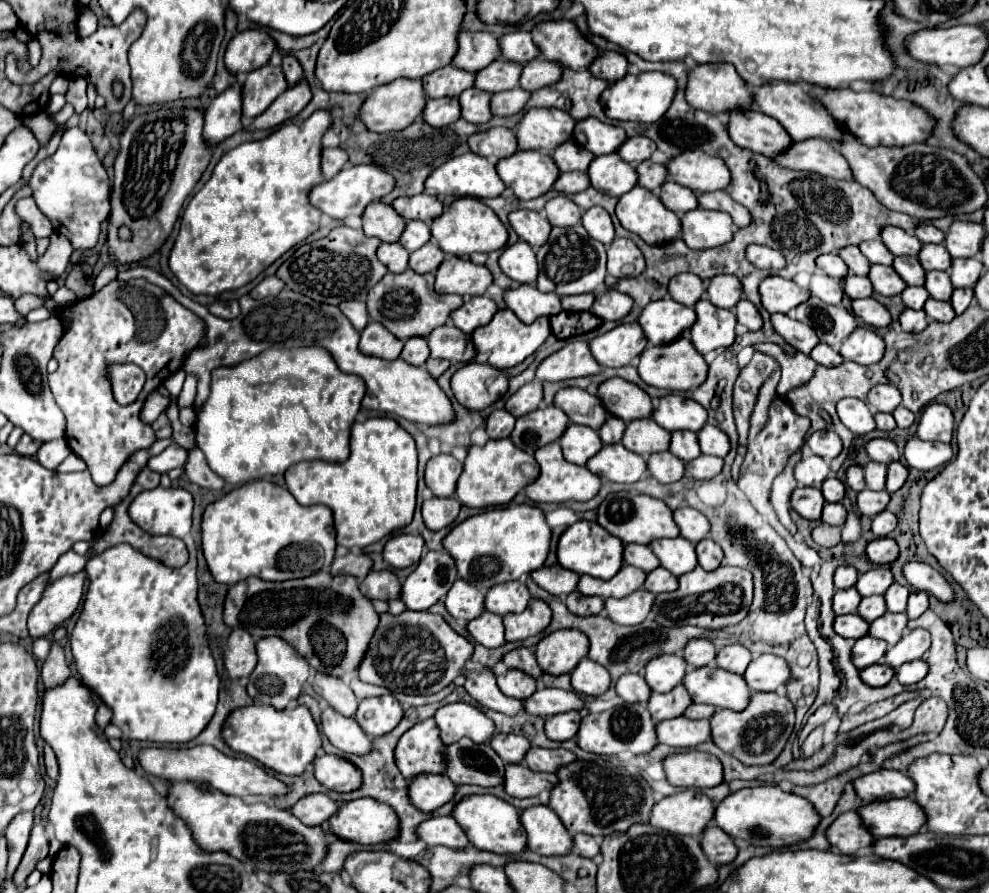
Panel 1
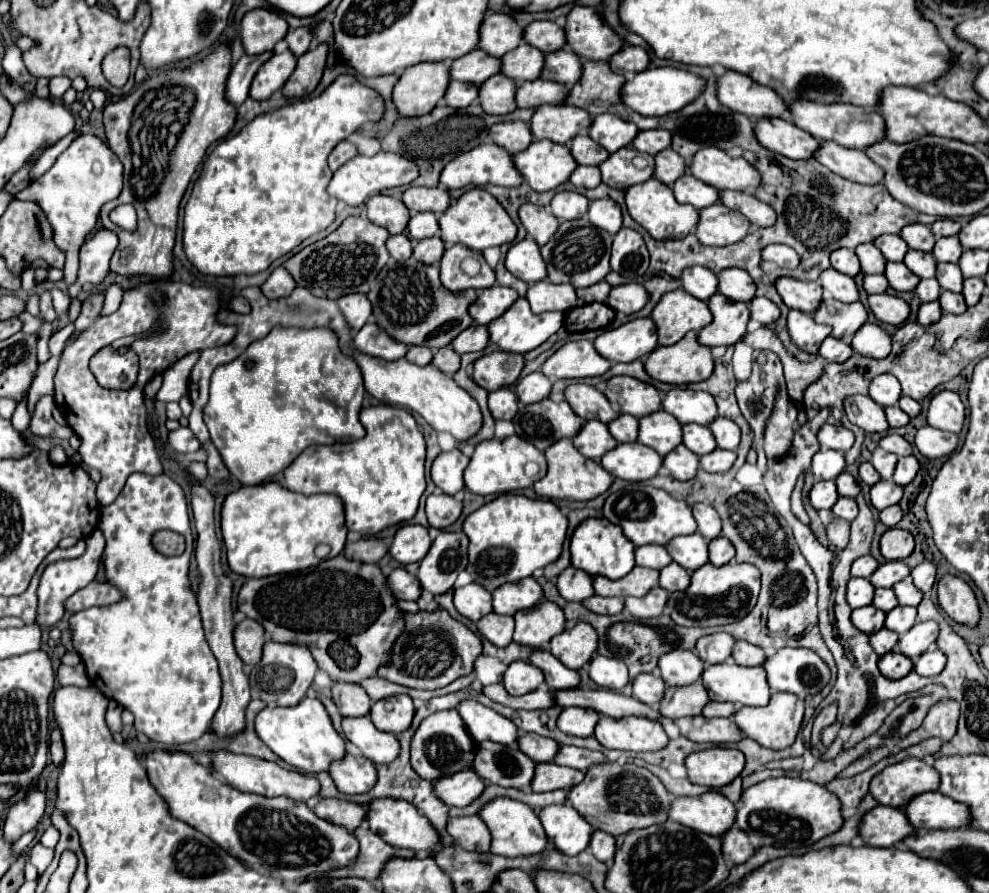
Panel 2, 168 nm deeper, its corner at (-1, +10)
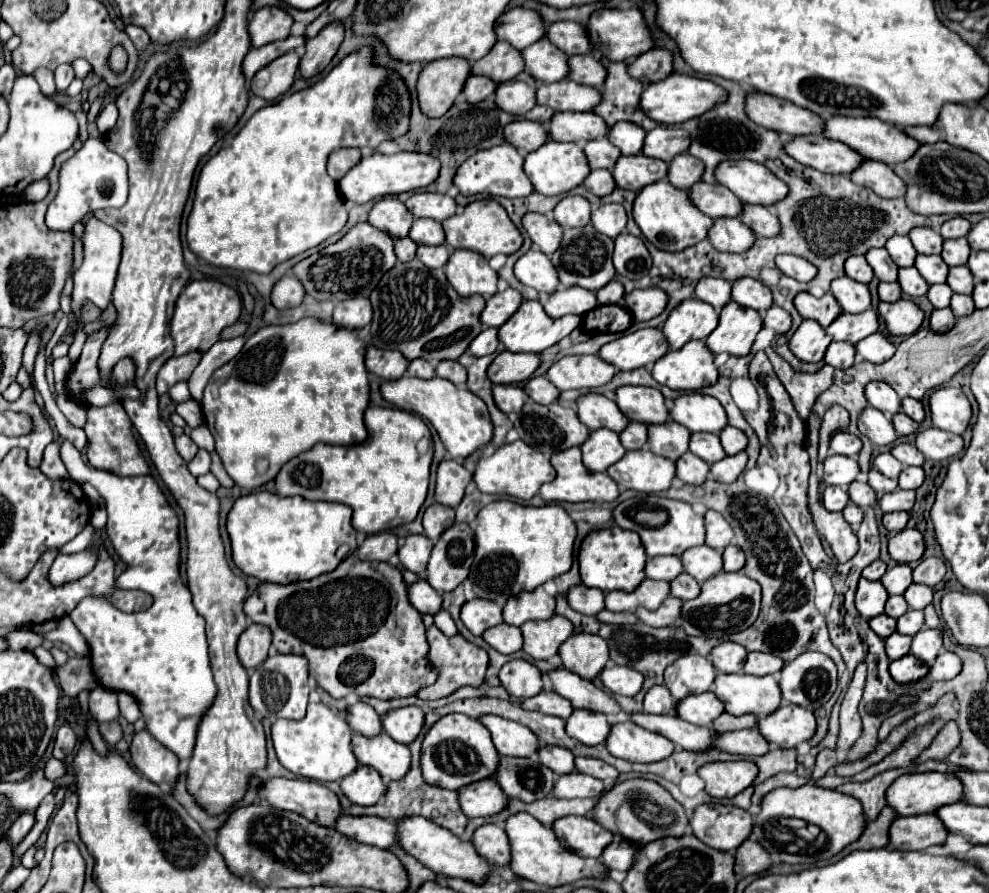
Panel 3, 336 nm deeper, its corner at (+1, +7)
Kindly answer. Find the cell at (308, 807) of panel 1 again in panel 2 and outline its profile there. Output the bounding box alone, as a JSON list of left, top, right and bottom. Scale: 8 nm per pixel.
[314,798,366,830]

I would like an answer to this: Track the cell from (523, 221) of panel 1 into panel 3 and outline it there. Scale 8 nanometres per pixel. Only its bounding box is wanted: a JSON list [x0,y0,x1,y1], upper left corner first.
[522,213,562,257]

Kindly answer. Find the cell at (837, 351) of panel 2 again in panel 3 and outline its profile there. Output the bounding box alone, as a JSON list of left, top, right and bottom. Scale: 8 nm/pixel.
[824,341,856,369]

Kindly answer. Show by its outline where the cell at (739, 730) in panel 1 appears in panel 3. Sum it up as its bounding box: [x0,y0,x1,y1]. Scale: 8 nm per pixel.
[758,705,816,749]

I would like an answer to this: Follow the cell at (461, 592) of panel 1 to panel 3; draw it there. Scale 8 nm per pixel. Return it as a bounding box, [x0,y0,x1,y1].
[460,599,502,635]

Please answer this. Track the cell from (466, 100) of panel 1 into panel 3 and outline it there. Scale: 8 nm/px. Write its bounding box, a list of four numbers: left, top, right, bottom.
[494,71,536,117]

